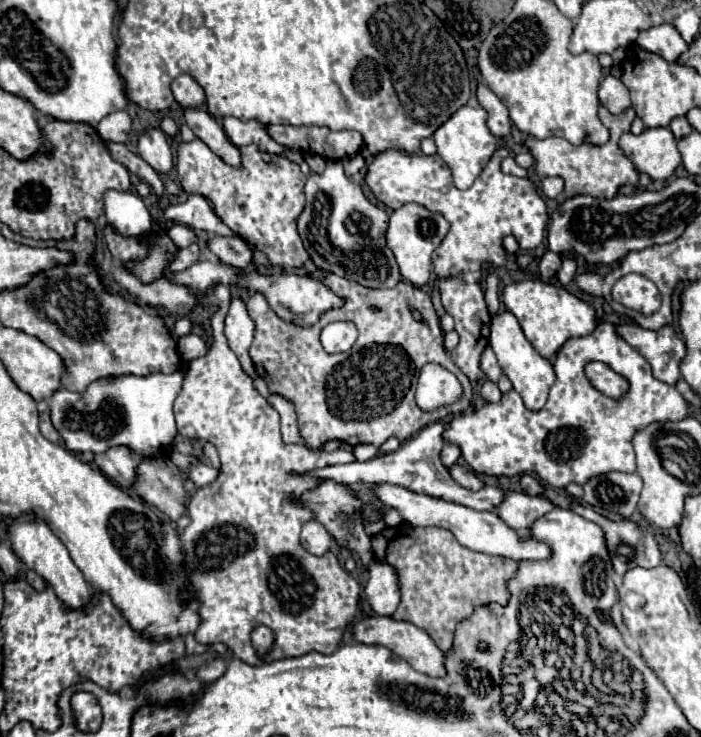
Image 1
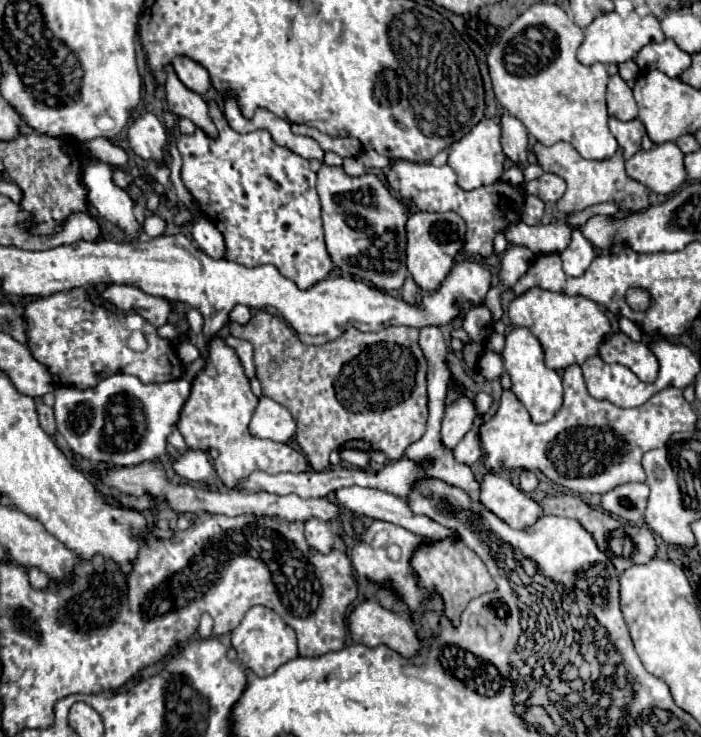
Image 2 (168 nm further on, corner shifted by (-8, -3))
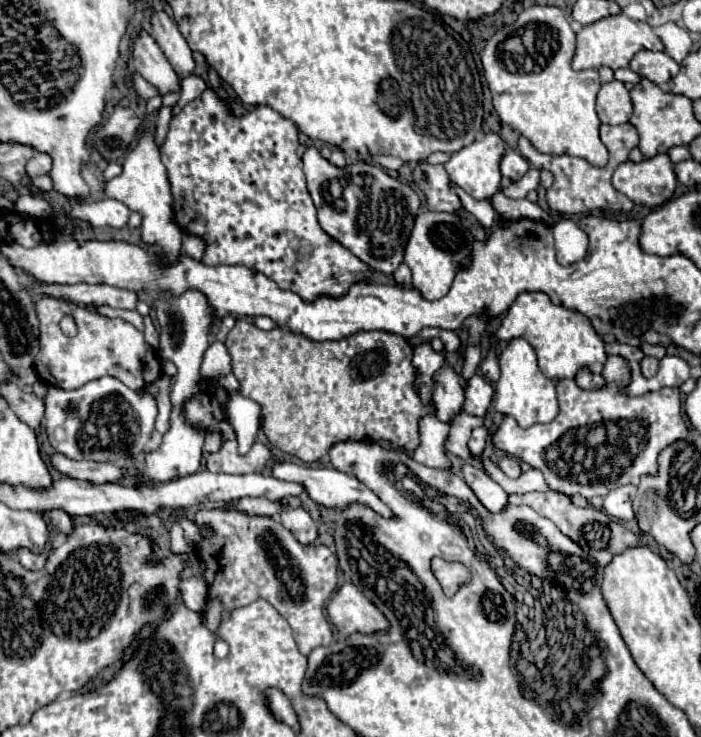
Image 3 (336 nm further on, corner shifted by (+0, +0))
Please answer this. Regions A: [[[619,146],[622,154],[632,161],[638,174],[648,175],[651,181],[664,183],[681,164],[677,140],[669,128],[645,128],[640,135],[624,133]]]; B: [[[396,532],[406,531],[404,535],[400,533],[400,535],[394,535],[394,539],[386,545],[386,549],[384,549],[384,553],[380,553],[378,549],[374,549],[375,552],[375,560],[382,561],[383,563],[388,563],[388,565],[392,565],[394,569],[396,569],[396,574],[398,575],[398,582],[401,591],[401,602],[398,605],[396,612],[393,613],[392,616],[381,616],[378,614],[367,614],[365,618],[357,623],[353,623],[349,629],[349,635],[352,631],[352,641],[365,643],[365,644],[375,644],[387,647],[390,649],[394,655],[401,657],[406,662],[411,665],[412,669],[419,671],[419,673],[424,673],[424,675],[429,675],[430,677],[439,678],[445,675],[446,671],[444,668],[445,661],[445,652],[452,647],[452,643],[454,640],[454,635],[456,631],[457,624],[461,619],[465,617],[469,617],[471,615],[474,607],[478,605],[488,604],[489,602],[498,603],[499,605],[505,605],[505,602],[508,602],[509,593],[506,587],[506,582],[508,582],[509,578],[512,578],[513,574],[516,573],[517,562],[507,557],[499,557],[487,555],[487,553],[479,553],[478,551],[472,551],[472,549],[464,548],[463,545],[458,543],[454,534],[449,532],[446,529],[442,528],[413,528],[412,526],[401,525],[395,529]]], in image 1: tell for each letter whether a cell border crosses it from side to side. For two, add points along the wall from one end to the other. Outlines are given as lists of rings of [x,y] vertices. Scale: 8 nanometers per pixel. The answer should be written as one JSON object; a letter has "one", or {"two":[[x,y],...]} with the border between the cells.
{"A":"one","B":{"two":[[391,617],[398,620],[406,620],[421,628],[444,652]]}}

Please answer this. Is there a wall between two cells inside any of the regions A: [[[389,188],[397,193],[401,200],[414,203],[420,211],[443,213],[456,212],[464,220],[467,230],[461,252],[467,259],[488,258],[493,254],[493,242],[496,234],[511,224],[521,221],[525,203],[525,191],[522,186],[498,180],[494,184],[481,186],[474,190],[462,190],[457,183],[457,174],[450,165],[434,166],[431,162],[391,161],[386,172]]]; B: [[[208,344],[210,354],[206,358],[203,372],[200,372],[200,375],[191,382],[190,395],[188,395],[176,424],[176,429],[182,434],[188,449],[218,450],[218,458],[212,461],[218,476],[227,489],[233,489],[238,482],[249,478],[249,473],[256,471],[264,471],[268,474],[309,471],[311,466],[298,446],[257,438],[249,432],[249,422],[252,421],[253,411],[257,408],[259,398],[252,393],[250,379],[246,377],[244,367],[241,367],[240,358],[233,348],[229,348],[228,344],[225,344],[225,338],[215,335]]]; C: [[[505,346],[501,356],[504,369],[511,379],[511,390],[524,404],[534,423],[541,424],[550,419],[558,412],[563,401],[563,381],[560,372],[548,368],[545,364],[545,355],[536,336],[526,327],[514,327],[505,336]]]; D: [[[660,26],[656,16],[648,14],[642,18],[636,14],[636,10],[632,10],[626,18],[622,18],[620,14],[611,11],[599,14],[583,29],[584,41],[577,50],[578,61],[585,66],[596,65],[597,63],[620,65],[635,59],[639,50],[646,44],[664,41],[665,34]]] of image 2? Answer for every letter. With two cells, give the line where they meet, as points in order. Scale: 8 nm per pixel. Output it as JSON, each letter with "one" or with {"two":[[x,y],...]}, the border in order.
{"A":"one","B":"one","C":"one","D":"one"}

